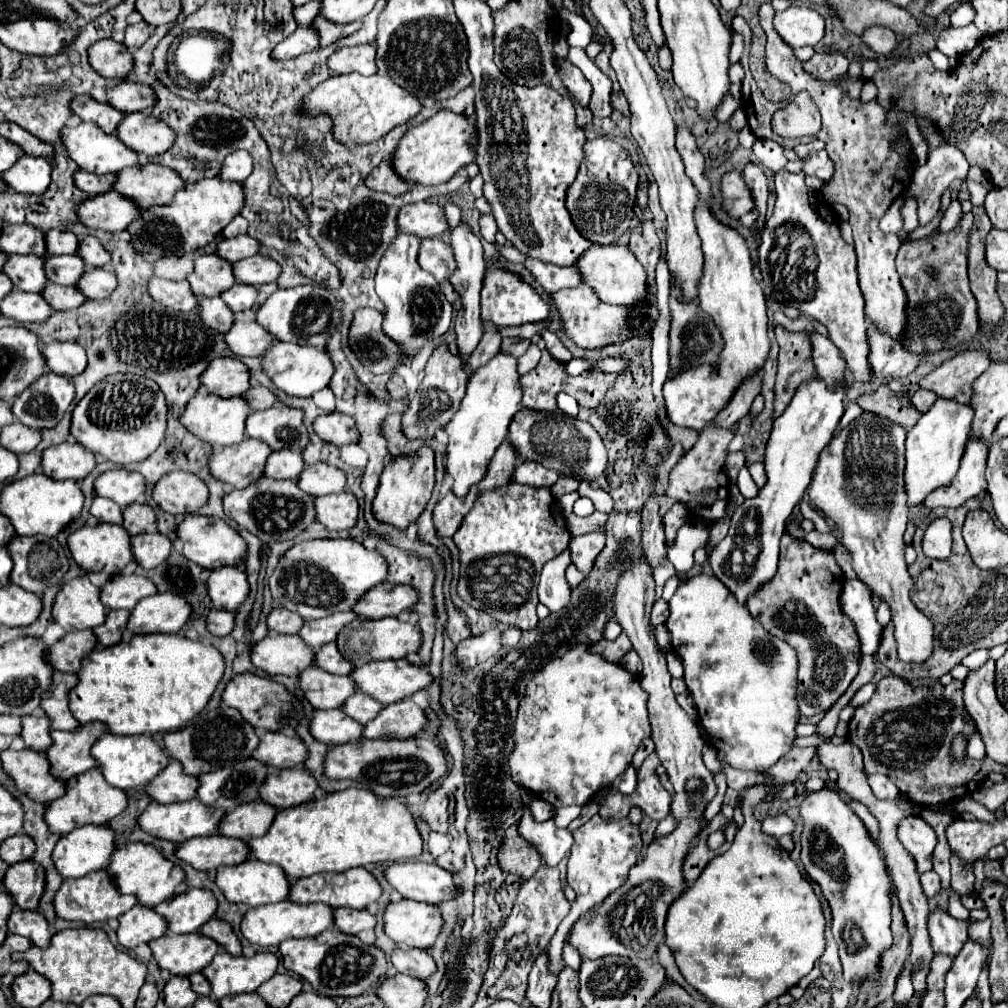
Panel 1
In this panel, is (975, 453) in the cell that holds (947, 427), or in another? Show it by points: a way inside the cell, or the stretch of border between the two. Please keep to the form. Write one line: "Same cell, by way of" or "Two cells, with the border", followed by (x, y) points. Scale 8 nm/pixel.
Two cells, with the border (923, 502), (932, 491), (948, 486), (952, 482), (960, 468), (966, 443), (971, 437)

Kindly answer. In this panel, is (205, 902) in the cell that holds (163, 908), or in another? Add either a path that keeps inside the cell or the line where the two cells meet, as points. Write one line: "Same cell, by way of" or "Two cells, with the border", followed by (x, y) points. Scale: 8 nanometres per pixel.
Same cell, by way of (174, 908), (204, 901)

